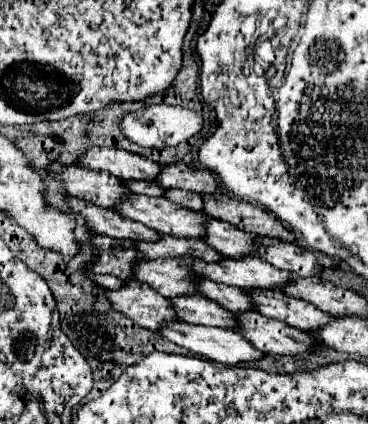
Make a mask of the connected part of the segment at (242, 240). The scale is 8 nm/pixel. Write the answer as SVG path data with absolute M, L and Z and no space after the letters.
M217 219L205 221L203 241L215 251L223 253L223 257L241 257L241 253L253 255L253 237Z

